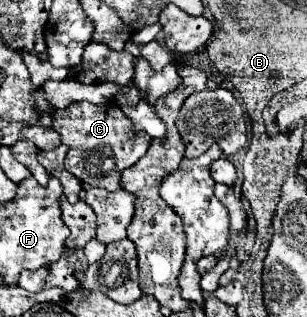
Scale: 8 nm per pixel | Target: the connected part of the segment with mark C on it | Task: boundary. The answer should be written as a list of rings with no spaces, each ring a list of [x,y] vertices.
[[[89,101],[71,103],[67,109],[55,113],[53,129],[61,135],[61,143],[69,147],[65,167],[81,183],[89,187],[105,187],[109,191],[121,189],[121,173],[135,165],[149,147],[149,139],[131,135],[131,121],[115,105],[93,105]]]

